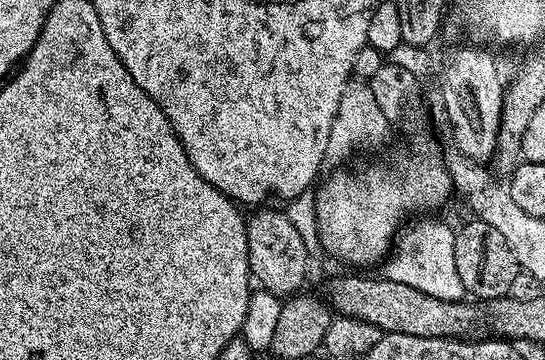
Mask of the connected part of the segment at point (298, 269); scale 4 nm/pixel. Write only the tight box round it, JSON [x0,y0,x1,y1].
[247,207,309,298]

